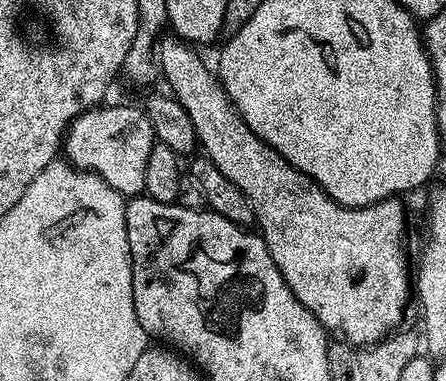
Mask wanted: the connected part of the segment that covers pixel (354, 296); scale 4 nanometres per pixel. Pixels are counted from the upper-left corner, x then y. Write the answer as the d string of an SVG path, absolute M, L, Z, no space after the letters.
M166 36L156 45L161 76L166 76L170 84L169 92L177 97L184 111L188 111L188 119L192 119L192 127L196 127L201 152L210 157L212 163L216 163L216 167L220 167L220 171L224 171L224 175L228 175L228 179L244 191L248 203L252 203L257 232L264 239L292 295L296 295L296 299L312 311L323 329L355 347L374 345L383 337L390 336L401 326L398 324L402 321L402 308L406 305L406 296L412 293L412 265L410 269L406 262L406 249L402 246L402 236L406 233L406 209L401 205L401 200L389 197L386 201L355 209L347 209L345 205L333 201L321 187L314 184L311 177L292 167L288 159L261 141L252 127L244 123L215 70L202 62L196 50L189 49L185 40Z

